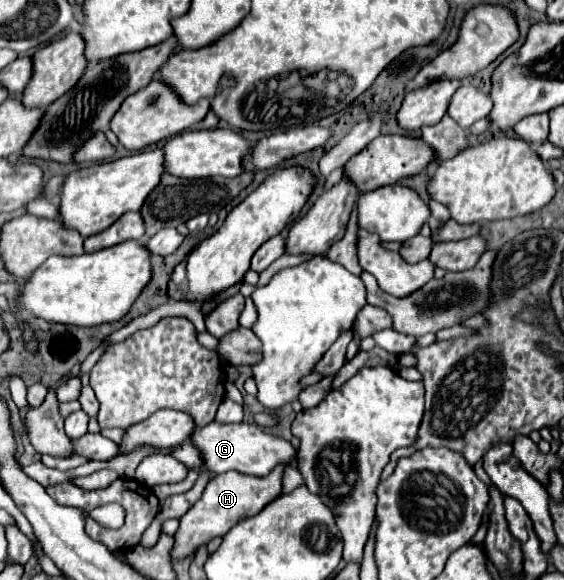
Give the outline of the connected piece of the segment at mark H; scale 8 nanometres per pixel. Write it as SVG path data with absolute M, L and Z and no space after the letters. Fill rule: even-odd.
M274 468L274 472L270 472L266 478L246 476L240 472L216 474L204 488L200 500L180 518L180 526L174 534L174 546L170 550L170 560L178 562L196 554L196 550L208 544L208 540L224 536L236 524L236 520L260 512L280 492L282 492L282 468Z

